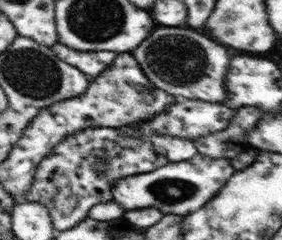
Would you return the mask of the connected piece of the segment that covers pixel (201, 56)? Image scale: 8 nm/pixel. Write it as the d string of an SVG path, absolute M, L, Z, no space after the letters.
M159 28L151 32L151 36L133 52L139 67L149 78L149 81L161 90L180 99L197 99L205 102L227 100L225 90L225 74L229 72L229 50L217 44L202 31L189 28Z

